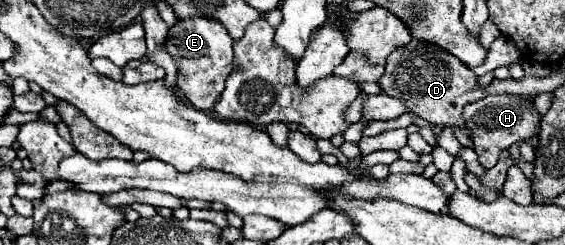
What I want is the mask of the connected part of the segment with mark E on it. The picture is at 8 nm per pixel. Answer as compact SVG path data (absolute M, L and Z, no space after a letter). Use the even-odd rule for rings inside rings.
M205 17L183 19L169 29L167 47L179 67L177 87L183 97L193 107L201 107L201 111L211 109L225 89L225 79L233 71L233 39L229 37L227 29L219 21Z

